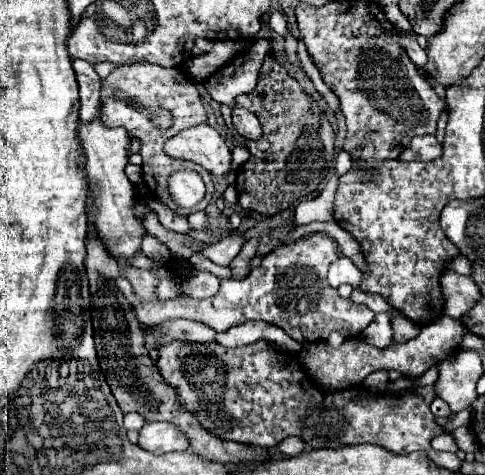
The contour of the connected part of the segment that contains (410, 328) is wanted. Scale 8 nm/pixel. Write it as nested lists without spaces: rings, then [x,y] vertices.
[[[392,310],[390,314],[392,314],[392,328],[394,328],[394,342],[406,342],[420,334],[420,326],[416,326],[412,320],[408,320],[396,310]]]

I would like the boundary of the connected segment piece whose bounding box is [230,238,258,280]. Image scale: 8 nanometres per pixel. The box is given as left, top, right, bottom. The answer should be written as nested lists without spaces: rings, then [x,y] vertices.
[[[250,238],[244,248],[240,250],[240,254],[234,258],[234,262],[230,264],[232,268],[232,278],[236,280],[242,280],[242,276],[246,276],[250,272],[250,262],[252,258],[256,256],[256,250],[258,250],[258,238]]]

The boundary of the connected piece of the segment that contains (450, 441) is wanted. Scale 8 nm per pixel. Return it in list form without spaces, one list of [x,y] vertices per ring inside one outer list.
[[[440,434],[432,440],[432,446],[436,450],[450,450],[450,452],[456,452],[458,446],[456,446],[456,440],[452,434]]]

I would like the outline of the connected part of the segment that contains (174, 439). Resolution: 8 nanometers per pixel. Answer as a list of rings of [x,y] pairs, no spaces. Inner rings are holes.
[[[150,422],[138,432],[138,444],[152,454],[166,454],[174,450],[188,450],[186,436],[166,422]]]

